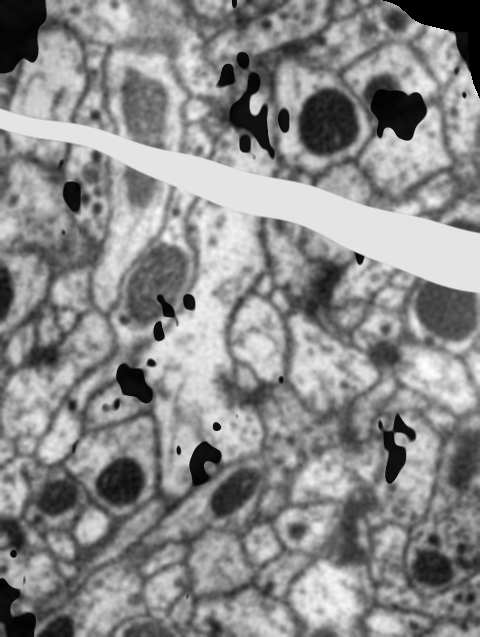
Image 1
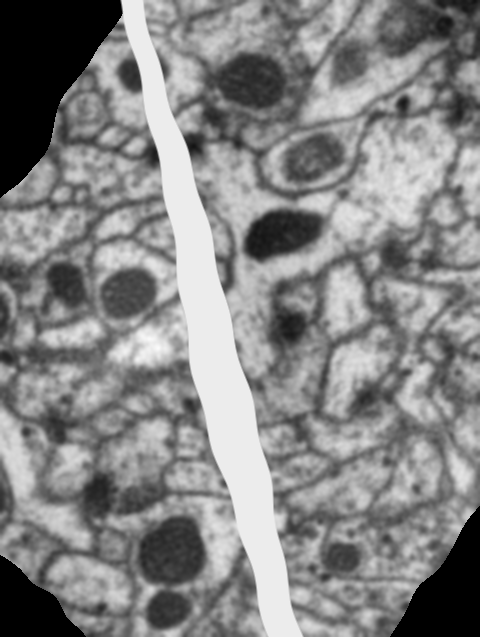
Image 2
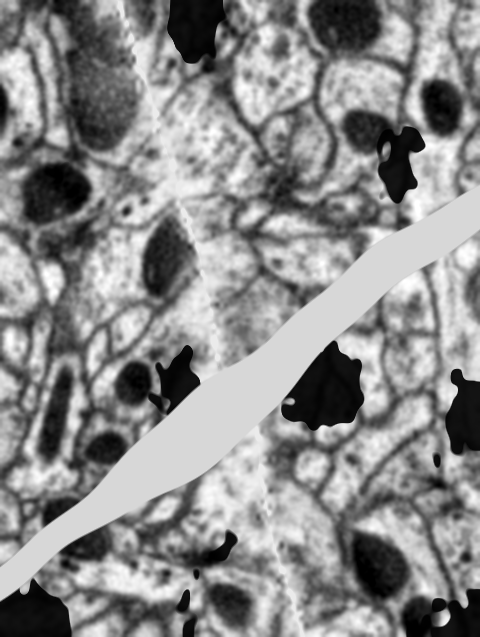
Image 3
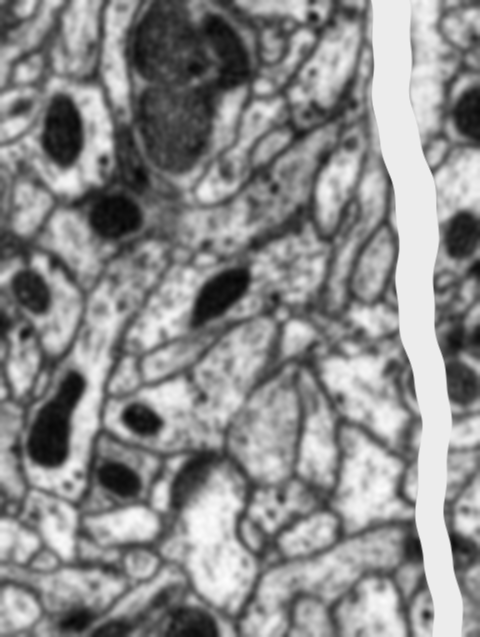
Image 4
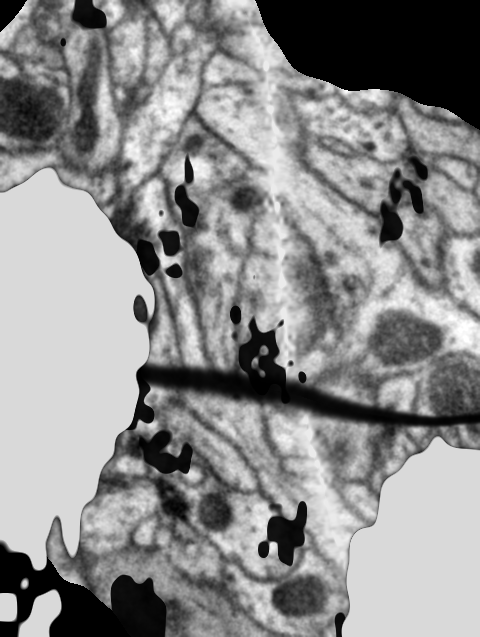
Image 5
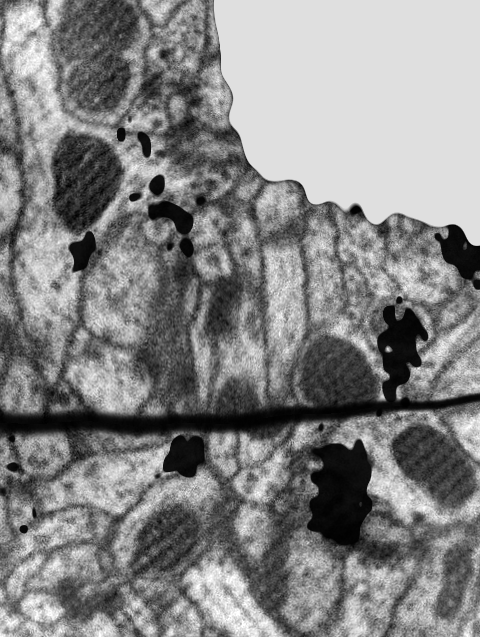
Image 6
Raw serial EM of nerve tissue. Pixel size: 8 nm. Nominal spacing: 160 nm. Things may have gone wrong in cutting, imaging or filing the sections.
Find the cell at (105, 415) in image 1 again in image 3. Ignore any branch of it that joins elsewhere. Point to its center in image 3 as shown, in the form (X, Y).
(125, 330)

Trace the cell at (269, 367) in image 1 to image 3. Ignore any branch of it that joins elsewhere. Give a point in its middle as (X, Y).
(305, 264)

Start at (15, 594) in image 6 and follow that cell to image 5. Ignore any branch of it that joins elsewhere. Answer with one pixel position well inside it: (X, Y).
(159, 51)

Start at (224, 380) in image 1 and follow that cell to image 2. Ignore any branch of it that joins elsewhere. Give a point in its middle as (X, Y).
(401, 165)

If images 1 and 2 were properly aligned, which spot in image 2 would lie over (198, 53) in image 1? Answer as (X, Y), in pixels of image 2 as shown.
(475, 16)

